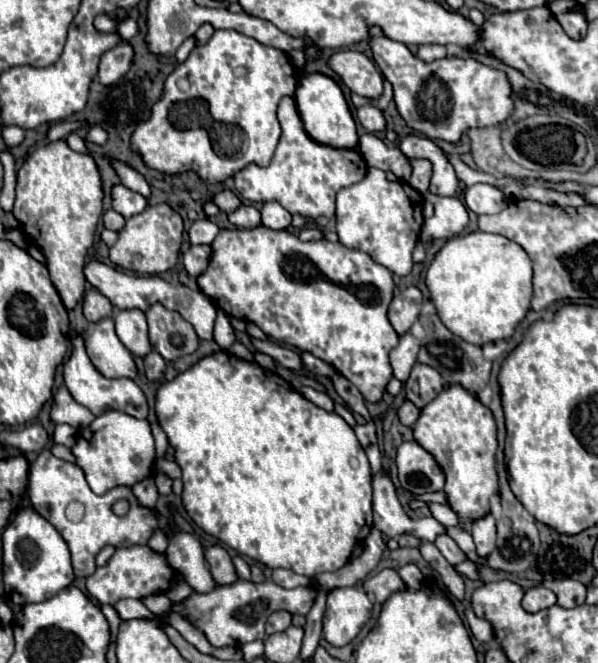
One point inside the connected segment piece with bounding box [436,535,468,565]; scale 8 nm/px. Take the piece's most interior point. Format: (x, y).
(455, 555)

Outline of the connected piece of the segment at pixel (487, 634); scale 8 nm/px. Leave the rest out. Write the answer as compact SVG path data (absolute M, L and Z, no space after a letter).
M472 609L466 611L466 619L468 619L470 629L472 629L472 633L474 633L474 637L476 637L478 641L490 641L490 639L492 639L492 627L490 627L490 623L478 619L478 617L472 613Z

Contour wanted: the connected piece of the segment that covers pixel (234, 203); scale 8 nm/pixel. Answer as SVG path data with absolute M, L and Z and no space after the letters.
M228 189L216 193L216 195L212 197L212 201L214 201L214 205L218 205L218 207L220 207L222 211L226 211L226 213L234 211L234 207L238 207L238 203L240 203L240 199L238 199L232 191L228 191Z

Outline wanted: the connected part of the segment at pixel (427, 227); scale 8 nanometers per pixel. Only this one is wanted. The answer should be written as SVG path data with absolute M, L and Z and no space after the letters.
M424 193L424 201L434 205L434 215L424 221L420 241L428 243L434 239L450 239L468 225L468 211L464 203L456 197L440 197L434 193Z

